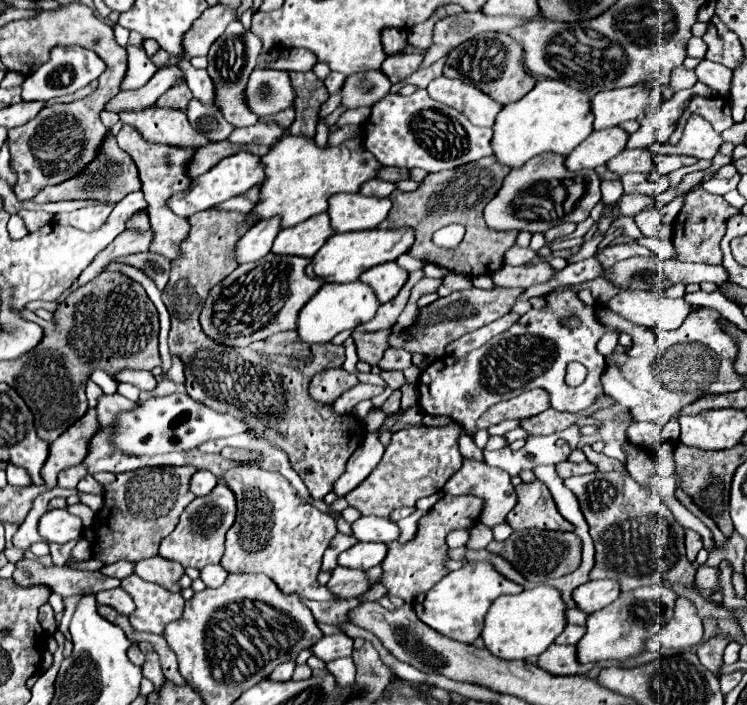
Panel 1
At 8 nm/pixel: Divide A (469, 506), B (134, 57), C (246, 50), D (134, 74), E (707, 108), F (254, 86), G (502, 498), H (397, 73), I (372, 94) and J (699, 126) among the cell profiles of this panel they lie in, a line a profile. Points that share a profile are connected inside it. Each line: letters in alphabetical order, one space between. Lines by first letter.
A
B D
C
E
F
G
H
I
J

